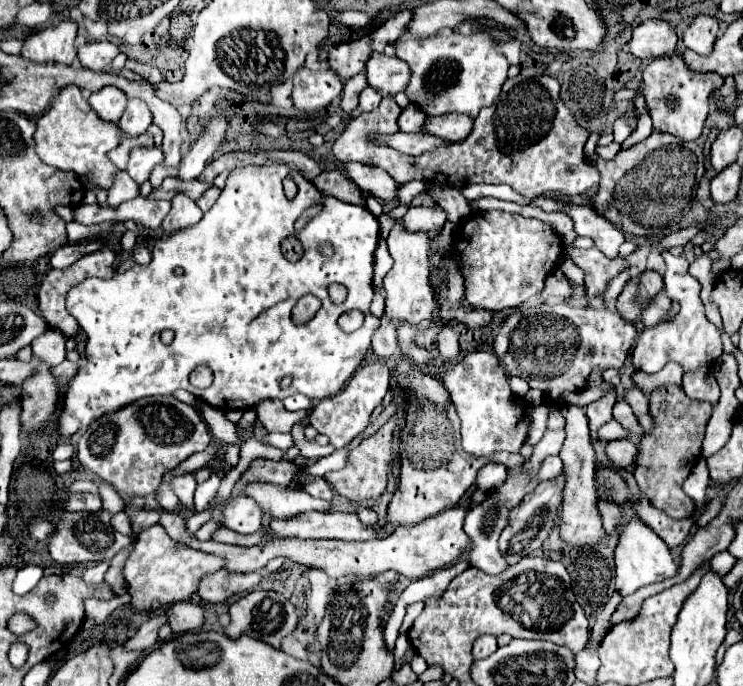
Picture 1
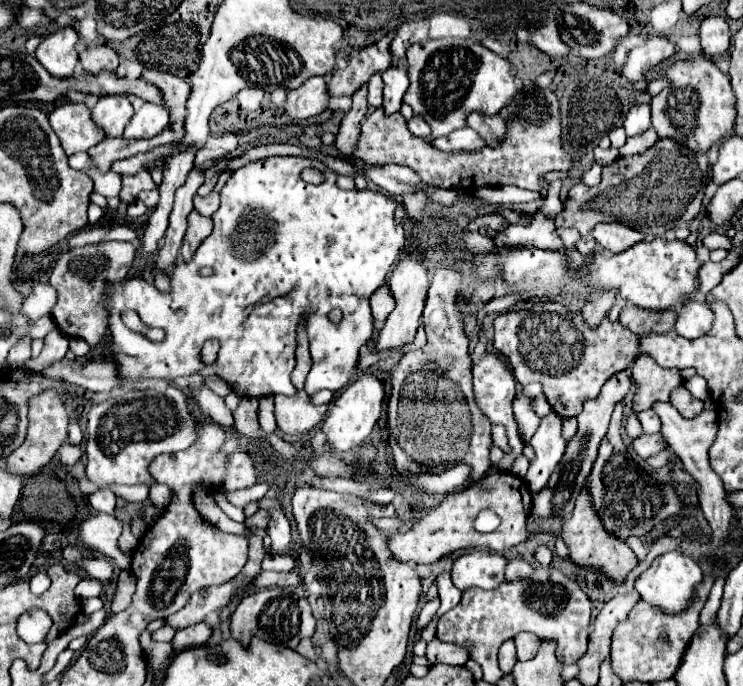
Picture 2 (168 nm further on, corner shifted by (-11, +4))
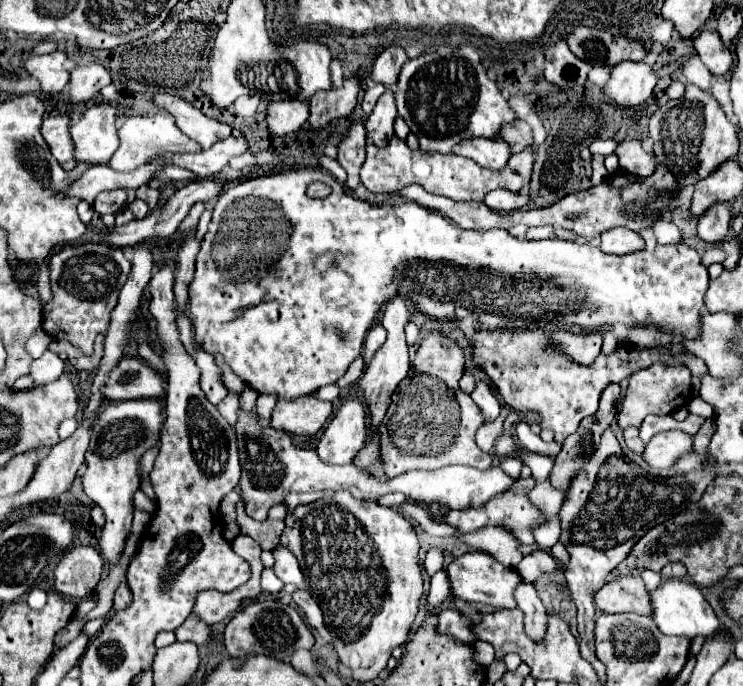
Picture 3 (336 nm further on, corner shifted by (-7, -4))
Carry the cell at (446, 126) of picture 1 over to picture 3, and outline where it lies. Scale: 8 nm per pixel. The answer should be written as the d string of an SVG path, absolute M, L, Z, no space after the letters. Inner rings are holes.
M518 120L518 122L510 124L510 126L504 126L502 132L500 132L500 138L510 144L512 154L522 152L524 148L534 148L532 128L524 120Z

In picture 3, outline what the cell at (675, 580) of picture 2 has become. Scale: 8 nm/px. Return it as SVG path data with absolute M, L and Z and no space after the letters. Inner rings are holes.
M664 580L656 592L650 594L652 606L654 606L654 620L662 634L672 634L672 636L686 636L690 642L696 636L712 638L724 630L720 620L716 618L712 606L704 600L702 592L686 582L686 580Z

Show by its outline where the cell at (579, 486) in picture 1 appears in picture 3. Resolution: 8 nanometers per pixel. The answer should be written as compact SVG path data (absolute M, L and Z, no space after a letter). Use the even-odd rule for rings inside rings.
M624 576L608 582L602 586L596 596L596 606L602 612L616 614L616 612L636 612L642 616L652 616L650 594L644 588L640 576Z

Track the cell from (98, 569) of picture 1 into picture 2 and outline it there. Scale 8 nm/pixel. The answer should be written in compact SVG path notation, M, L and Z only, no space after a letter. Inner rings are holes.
M92 514L76 526L78 542L90 550L112 558L120 570L130 570L130 556L118 548L122 524L108 514Z

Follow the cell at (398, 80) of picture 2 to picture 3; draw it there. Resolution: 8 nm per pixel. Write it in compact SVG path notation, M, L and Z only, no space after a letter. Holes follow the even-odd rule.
M384 92L384 96L378 100L376 108L366 120L366 134L376 146L388 144L388 140L394 136L394 120L396 120L396 104L394 94Z

